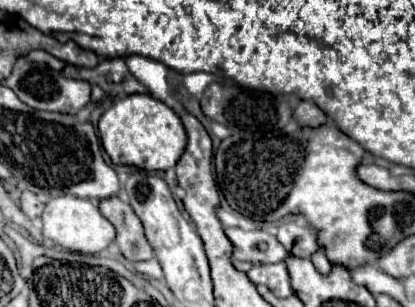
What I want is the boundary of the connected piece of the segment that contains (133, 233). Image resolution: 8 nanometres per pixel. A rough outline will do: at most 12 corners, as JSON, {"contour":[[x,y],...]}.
{"contour":[[117,198],[97,200],[99,212],[115,226],[127,260],[151,260],[143,224]]}

